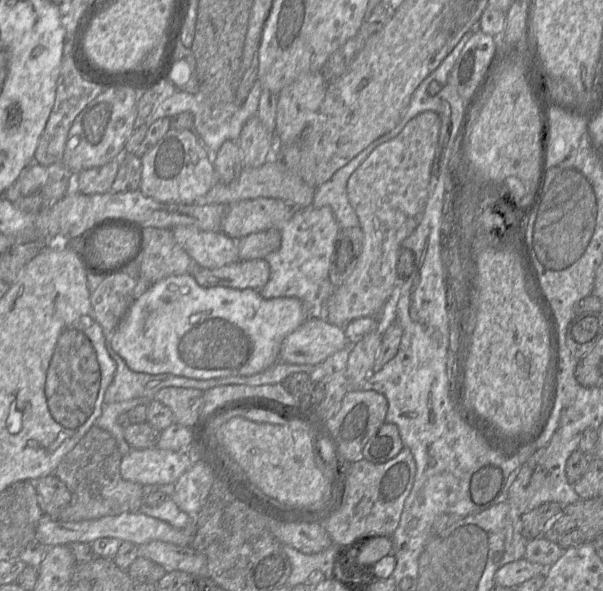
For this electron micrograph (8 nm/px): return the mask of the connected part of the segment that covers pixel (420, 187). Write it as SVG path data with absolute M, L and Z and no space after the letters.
M424 111L411 119L392 140L376 147L352 173L347 182L349 203L355 210L363 231L363 247L356 267L347 280L326 300L323 317L332 325L344 327L361 317L377 317L393 292L399 288L397 262L401 243L420 224L430 195L432 165L435 158L441 127L439 115Z

